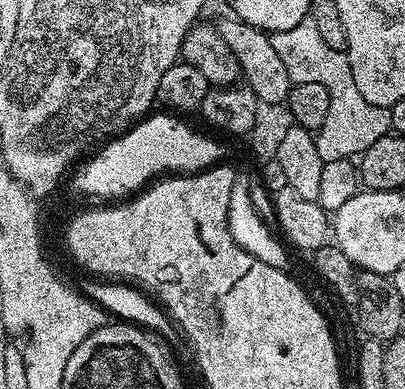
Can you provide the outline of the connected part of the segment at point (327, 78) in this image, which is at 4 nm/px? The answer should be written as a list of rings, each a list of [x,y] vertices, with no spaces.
[[[307,18],[292,26],[292,30],[272,32],[269,33],[269,37],[280,62],[284,62],[284,70],[288,70],[291,85],[316,82],[328,90],[330,113],[326,122],[329,126],[321,129],[317,137],[320,158],[323,162],[361,157],[362,153],[368,150],[368,146],[372,146],[372,142],[387,136],[385,127],[362,128],[376,116],[376,110],[368,102],[364,102],[360,90],[356,90],[356,82],[352,82],[352,70],[345,52],[332,50],[332,46],[324,42],[320,30],[316,30],[316,22]]]

